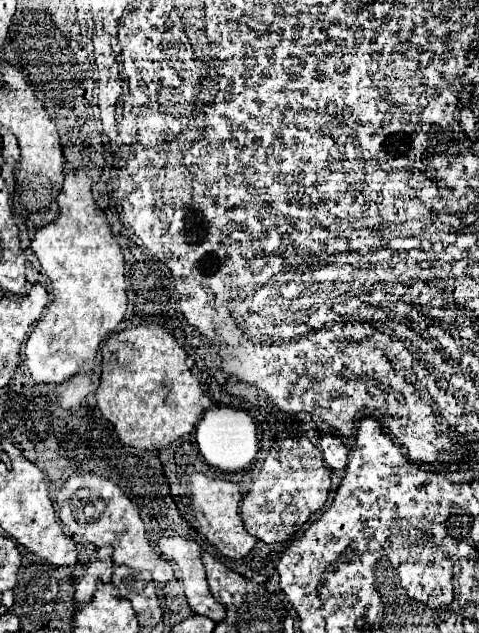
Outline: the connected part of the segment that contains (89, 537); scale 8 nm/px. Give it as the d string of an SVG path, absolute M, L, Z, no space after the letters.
M93 474L71 476L57 494L57 506L59 520L71 536L81 536L93 546L113 546L113 560L117 564L135 570L149 570L155 582L165 584L173 580L171 564L163 560L147 540L145 525L137 506L125 496L119 486L115 486L107 478Z

